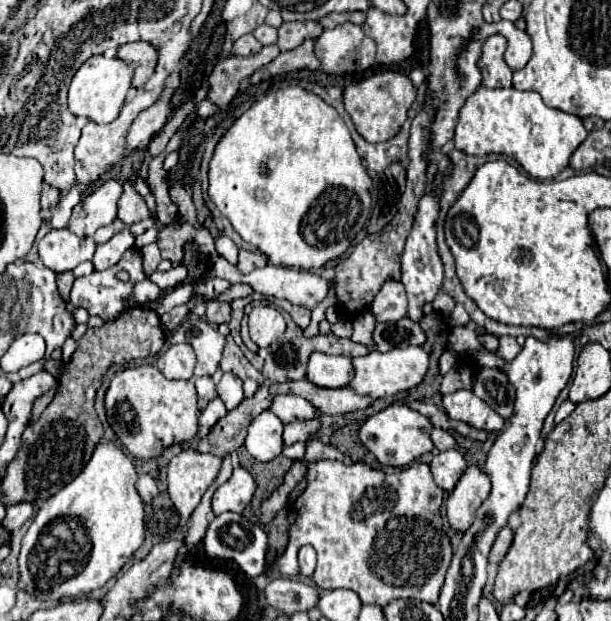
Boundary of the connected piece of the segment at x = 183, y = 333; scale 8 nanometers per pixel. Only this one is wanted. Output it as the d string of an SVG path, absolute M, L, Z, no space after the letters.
M185 319L175 327L169 345L189 343L197 353L197 377L213 375L221 361L225 337L201 319Z

